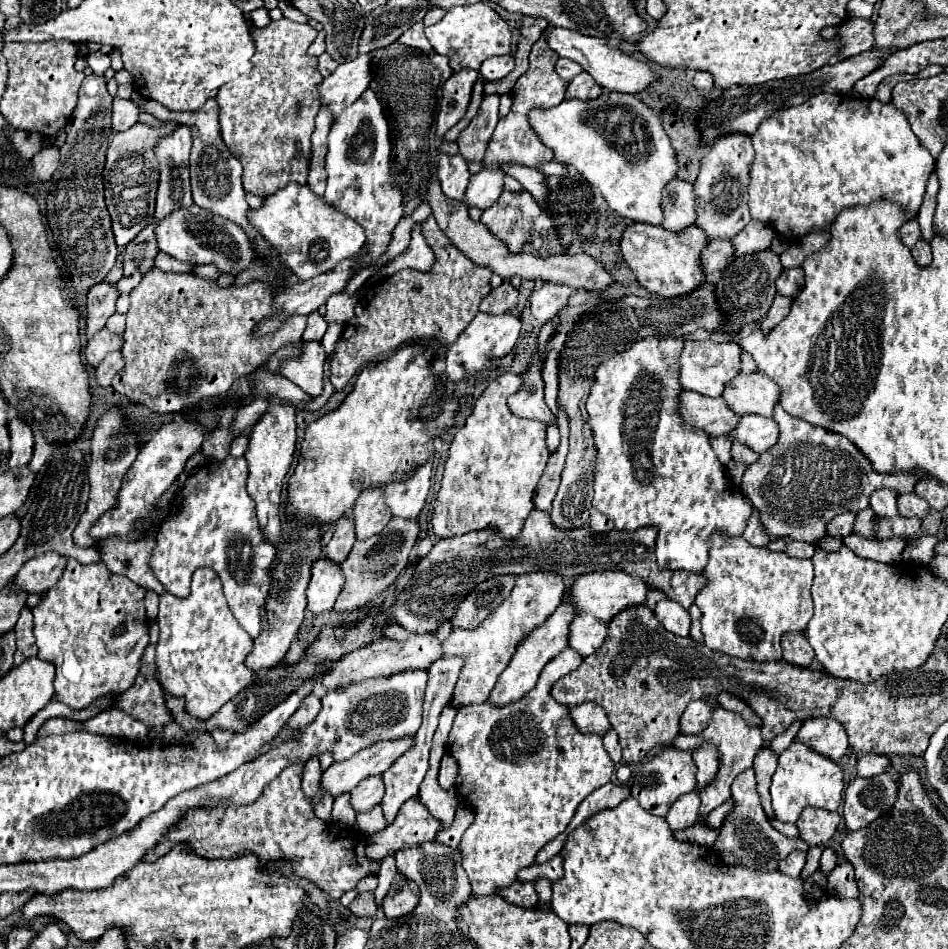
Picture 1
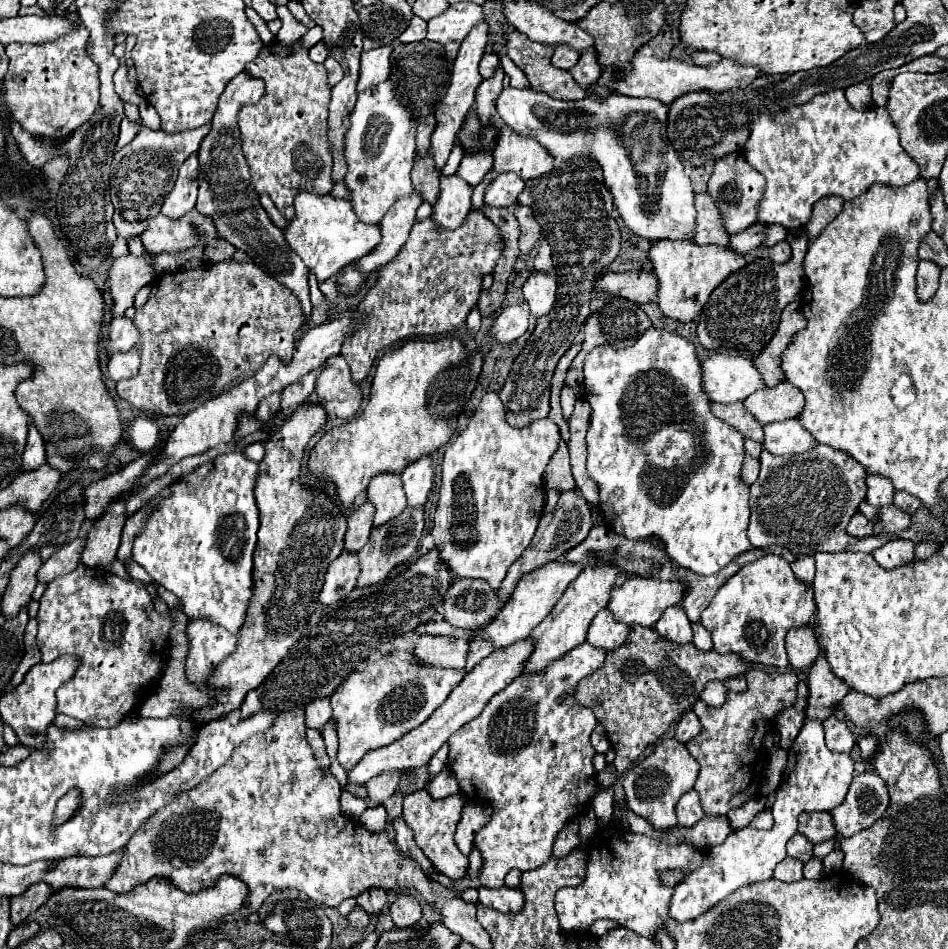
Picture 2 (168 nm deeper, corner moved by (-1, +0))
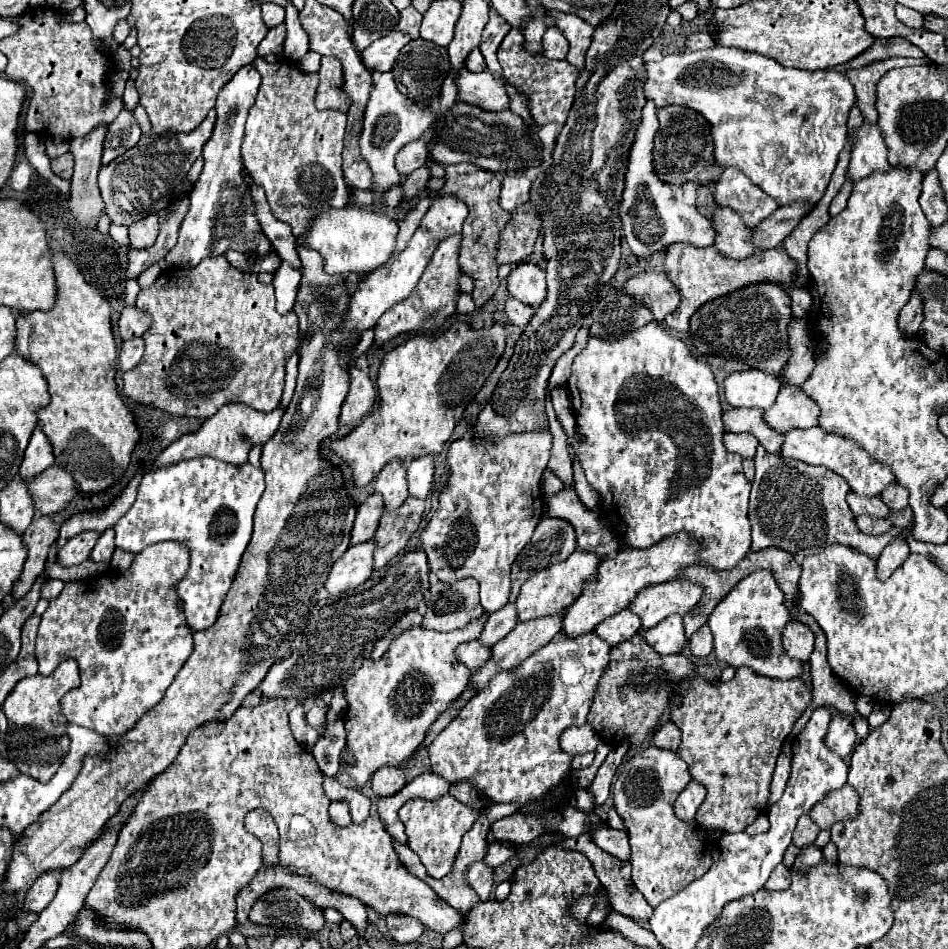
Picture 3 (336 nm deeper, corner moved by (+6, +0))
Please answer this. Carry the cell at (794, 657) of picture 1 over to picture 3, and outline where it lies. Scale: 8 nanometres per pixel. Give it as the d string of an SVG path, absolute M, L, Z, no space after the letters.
M791 619L783 629L783 647L791 659L809 661L809 655L813 651L813 641L815 641L813 631L799 621Z

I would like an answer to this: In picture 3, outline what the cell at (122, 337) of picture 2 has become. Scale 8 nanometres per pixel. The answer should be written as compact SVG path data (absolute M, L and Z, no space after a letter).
M127 305L119 317L119 335L123 341L135 339L141 337L149 325L151 317L145 311L139 311L135 305Z

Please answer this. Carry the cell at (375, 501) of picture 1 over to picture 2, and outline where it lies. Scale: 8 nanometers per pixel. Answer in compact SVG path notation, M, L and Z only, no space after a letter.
M382 473L376 475L368 489L366 489L368 501L374 505L374 527L380 527L400 515L400 511L406 507L406 497L402 491L402 481L398 475Z

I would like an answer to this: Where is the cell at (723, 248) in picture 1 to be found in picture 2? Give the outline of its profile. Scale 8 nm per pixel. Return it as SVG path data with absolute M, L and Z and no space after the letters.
M754 223L750 229L744 229L740 233L734 233L730 235L730 249L734 249L736 253L740 255L746 255L750 253L752 249L758 249L762 247L762 241L764 241L764 223Z

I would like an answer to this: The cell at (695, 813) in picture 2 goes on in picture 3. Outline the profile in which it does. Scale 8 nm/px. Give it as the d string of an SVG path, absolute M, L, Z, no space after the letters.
M689 781L689 785L683 789L683 793L675 801L675 815L683 821L693 821L705 795L707 795L707 791L703 785Z

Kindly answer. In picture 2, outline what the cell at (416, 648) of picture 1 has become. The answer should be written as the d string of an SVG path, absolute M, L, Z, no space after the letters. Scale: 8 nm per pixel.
M422 635L422 641L414 647L414 657L426 667L450 667L464 669L468 653L468 641L460 637Z

